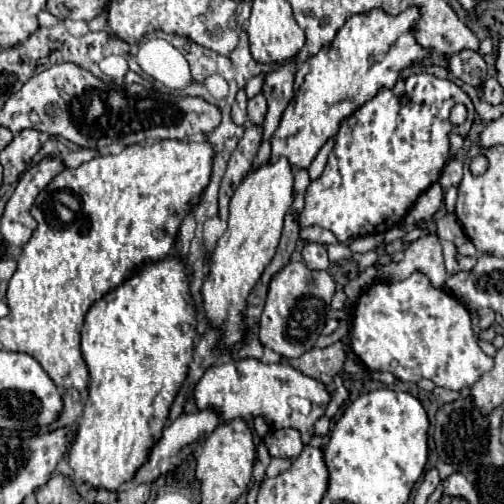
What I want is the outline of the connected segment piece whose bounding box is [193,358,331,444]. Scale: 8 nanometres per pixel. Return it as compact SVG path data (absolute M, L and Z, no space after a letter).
M245 358L221 366L209 366L195 386L193 400L199 410L217 410L221 414L221 420L243 418L249 422L249 418L263 416L273 430L295 426L301 432L303 442L309 444L315 420L325 414L325 406L329 404L331 394L319 380L301 374L289 364L263 364L261 360Z

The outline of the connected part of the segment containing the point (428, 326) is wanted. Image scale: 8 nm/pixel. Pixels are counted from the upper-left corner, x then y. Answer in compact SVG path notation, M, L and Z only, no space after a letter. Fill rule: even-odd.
M419 272L401 282L377 282L361 294L359 304L353 312L351 350L369 370L391 372L403 382L419 382L423 378L429 378L437 386L445 386L457 392L473 386L493 366L493 358L487 356L477 344L467 308L453 294L433 288L429 278Z

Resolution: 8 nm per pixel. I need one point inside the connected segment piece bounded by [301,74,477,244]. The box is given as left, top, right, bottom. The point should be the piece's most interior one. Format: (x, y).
(387, 153)

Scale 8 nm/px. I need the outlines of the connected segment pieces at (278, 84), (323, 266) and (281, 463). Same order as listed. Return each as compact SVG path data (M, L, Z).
M295 58L281 62L277 70L267 74L263 94L267 98L269 112L263 122L263 138L271 138L275 128L279 126L281 114L293 98L293 78L295 78Z
M307 242L301 250L303 254L303 262L307 264L309 270L327 270L329 268L329 258L327 258L327 250L323 244L313 244Z
M273 458L273 460L271 460L271 464L269 464L269 468L265 470L265 476L263 476L263 480L265 480L265 478L273 478L273 476L277 476L277 474L285 472L289 466L291 466L291 460Z

